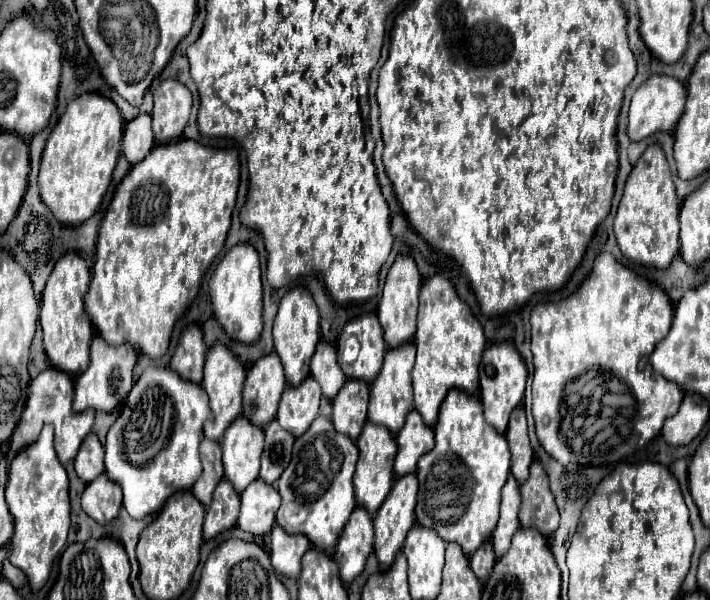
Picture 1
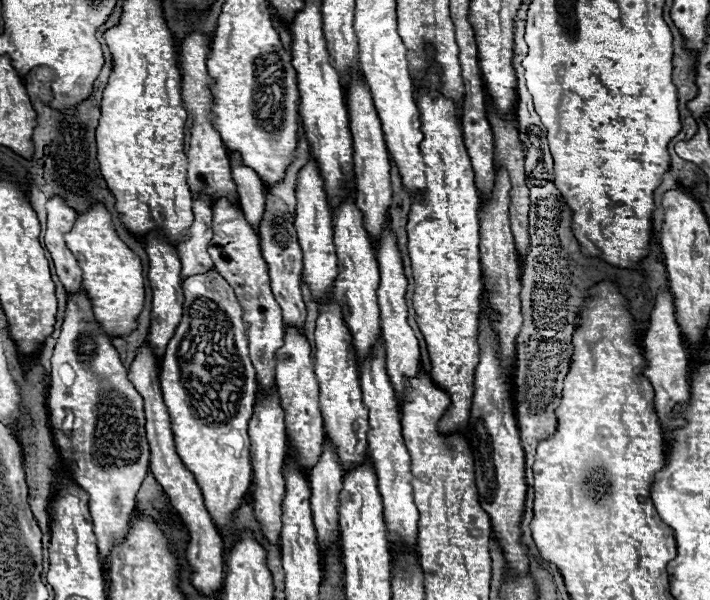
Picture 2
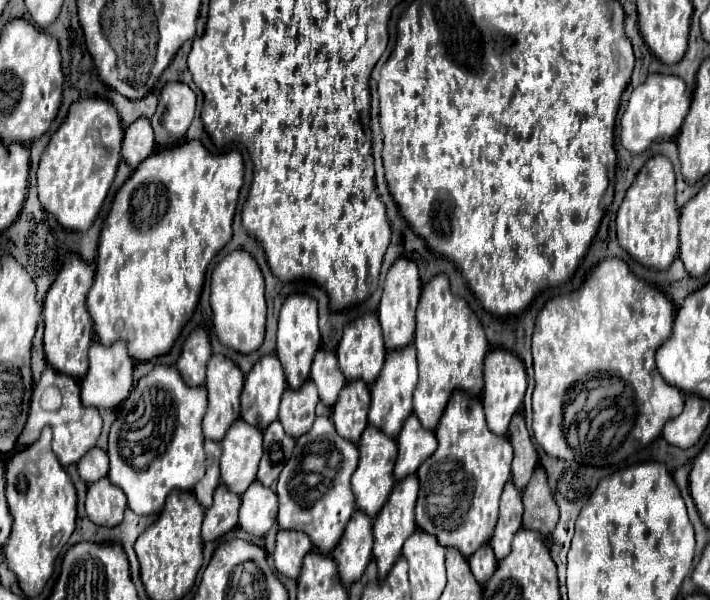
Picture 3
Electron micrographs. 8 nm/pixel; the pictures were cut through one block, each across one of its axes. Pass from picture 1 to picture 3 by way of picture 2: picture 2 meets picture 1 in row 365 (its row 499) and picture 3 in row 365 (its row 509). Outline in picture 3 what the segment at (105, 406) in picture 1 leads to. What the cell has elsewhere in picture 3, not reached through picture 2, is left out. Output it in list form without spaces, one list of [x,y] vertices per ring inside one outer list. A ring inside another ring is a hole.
[[[94,340],[90,346],[90,368],[88,374],[80,380],[80,398],[82,406],[94,406],[94,408],[116,408],[120,406],[132,388],[132,370],[134,360],[130,358],[126,344],[116,342],[112,346],[104,346],[100,340]]]

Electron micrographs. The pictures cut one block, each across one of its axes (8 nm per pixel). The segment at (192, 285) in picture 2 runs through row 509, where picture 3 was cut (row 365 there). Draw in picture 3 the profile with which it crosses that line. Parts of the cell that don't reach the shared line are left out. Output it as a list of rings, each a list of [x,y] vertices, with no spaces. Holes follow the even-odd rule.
[[[214,354],[208,360],[208,412],[204,416],[204,436],[220,442],[234,420],[240,418],[240,392],[244,374],[230,358]]]

